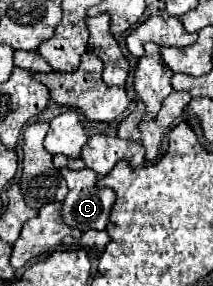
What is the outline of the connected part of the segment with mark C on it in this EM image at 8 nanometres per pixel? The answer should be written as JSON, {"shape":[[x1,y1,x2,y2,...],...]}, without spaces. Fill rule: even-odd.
{"shape":[[65,167,61,169,61,175,69,187,61,209,65,223,79,231,103,231,109,223,109,213,115,203,115,191,107,187,95,187,97,177,91,169,71,171]]}

